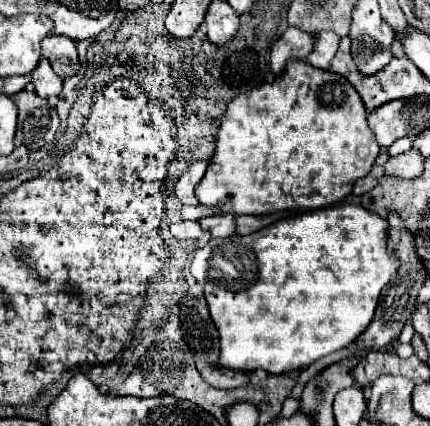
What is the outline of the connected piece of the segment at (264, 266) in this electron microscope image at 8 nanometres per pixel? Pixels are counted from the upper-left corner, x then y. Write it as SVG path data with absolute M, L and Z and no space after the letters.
M339 203L339 205L331 205L325 209L315 209L315 211L301 211L293 217L281 219L271 223L269 227L255 231L247 237L241 235L233 235L227 239L211 239L203 249L197 249L193 263L191 263L191 273L193 277L205 287L205 299L209 305L209 313L211 319L219 331L219 341L221 341L221 365L233 371L255 371L255 369L265 369L271 375L281 375L281 373L289 373L295 369L307 369L311 363L315 363L317 359L345 349L349 347L367 327L369 321L373 319L381 289L389 283L391 275L397 271L397 255L389 253L387 249L387 229L389 223L387 219L379 217L373 211L363 209L361 205L349 205L349 203Z

